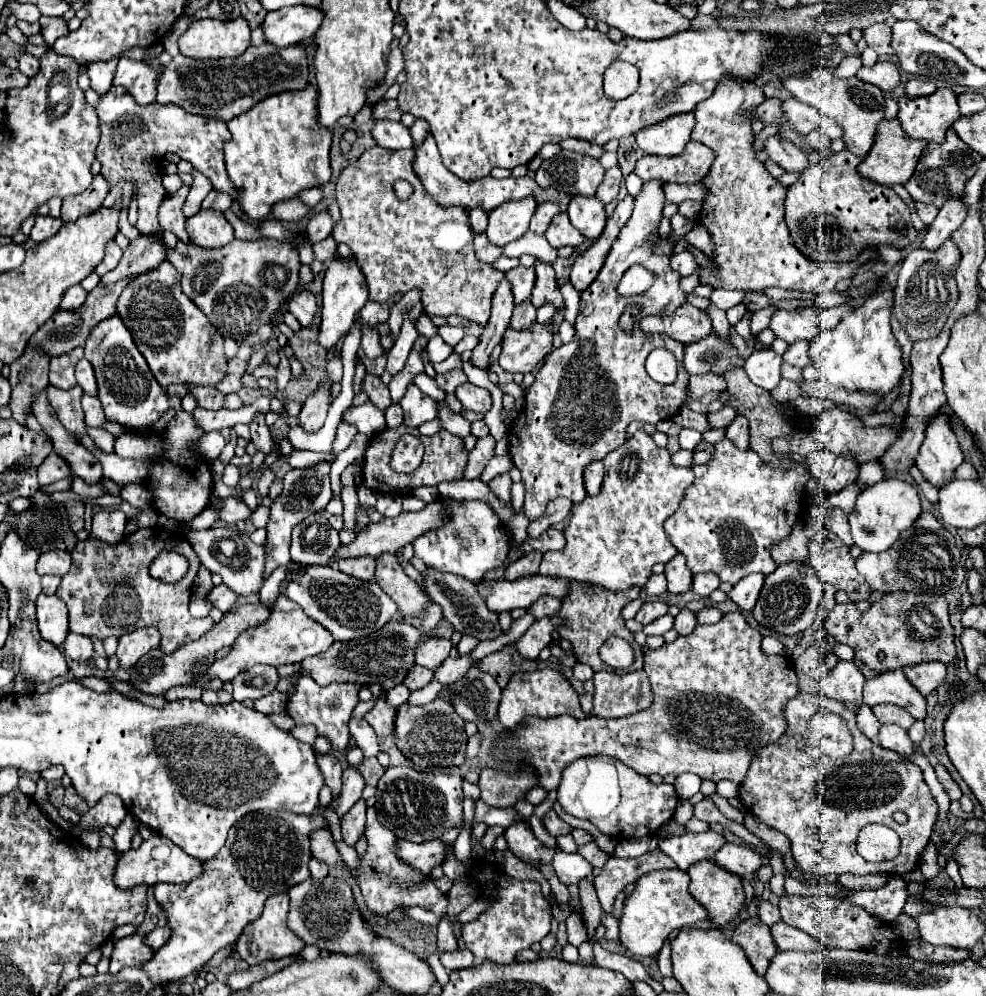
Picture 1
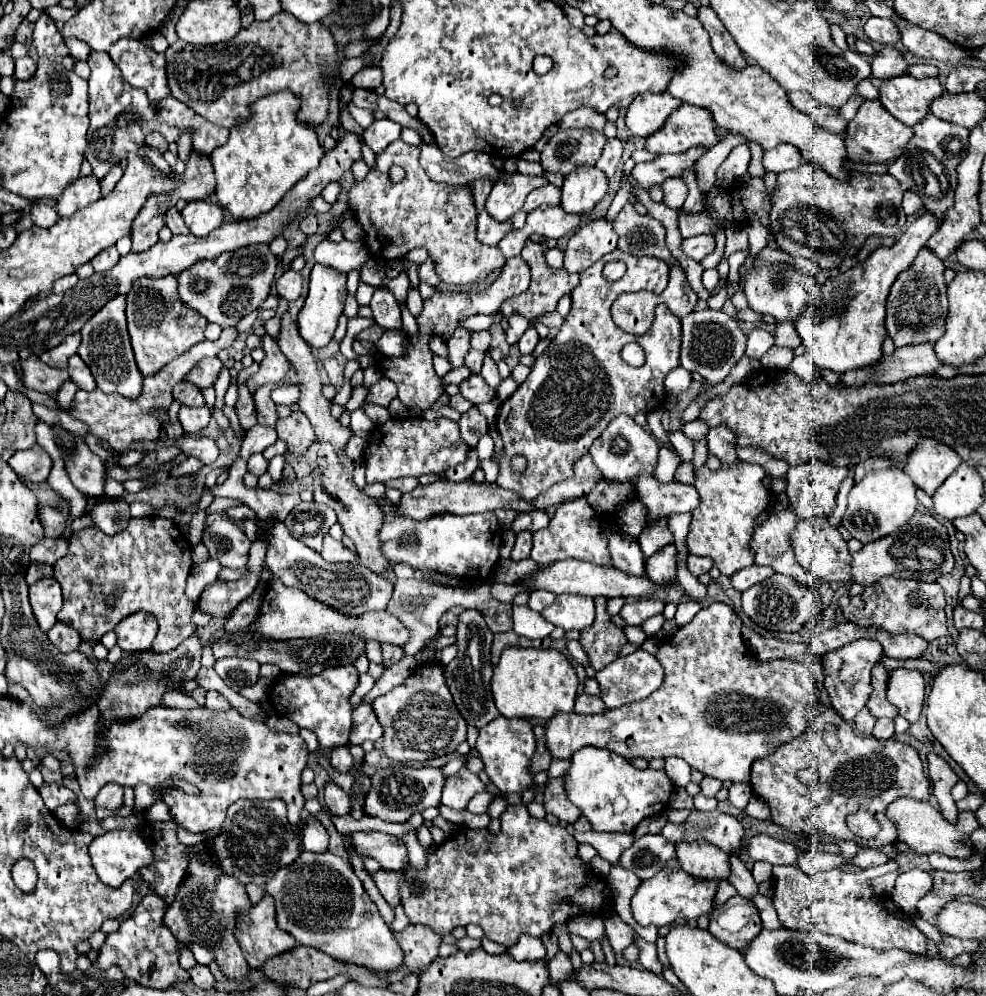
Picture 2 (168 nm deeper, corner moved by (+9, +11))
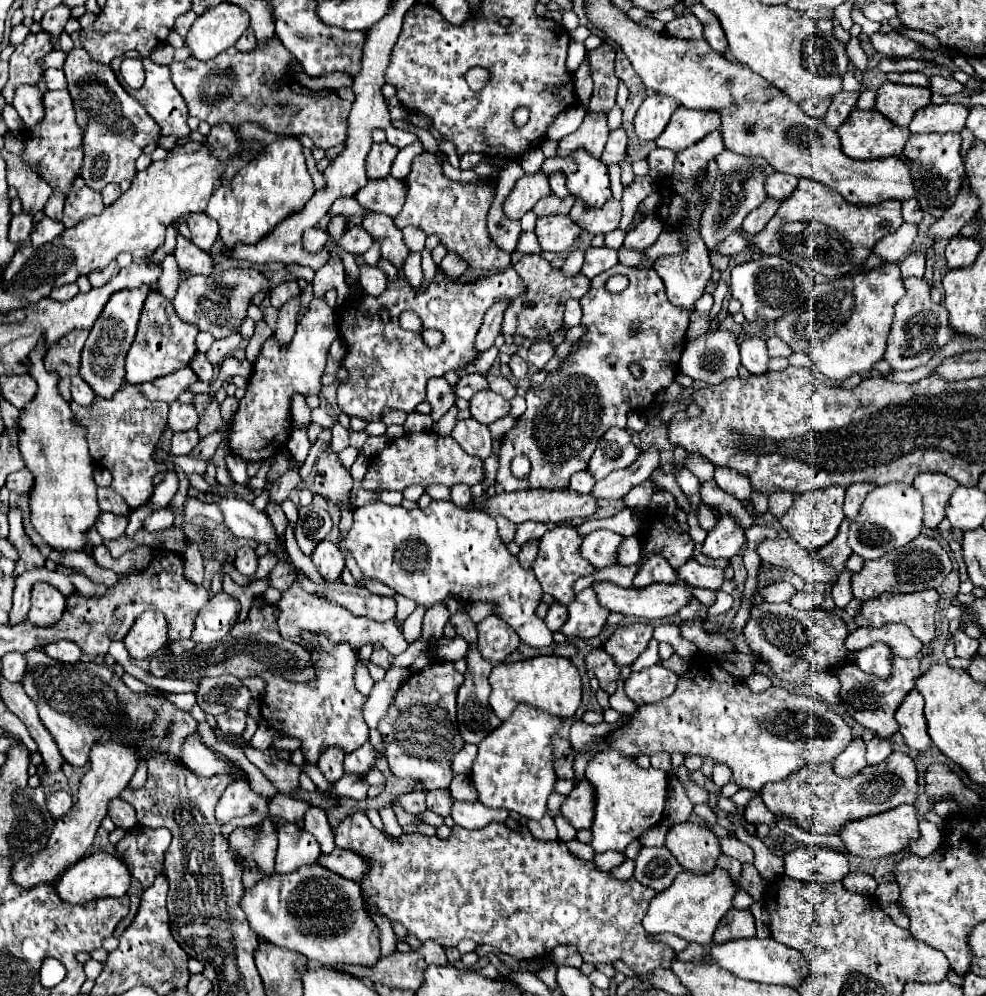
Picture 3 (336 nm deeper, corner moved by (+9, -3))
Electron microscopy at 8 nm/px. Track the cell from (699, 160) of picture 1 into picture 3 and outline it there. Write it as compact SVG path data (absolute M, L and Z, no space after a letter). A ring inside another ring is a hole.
M679 105L673 111L667 129L655 139L655 143L659 147L681 151L715 131L719 125L721 119L717 111L689 111L689 107Z

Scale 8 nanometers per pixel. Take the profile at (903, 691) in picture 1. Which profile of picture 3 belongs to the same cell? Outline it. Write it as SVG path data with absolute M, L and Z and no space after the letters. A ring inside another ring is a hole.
M911 691L903 699L895 717L899 723L899 731L911 749L925 753L933 747L931 737L927 735L927 721L923 715L923 697L917 691Z

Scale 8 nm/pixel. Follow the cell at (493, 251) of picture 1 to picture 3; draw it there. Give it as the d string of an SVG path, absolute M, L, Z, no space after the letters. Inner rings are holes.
M493 201L487 217L487 227L491 231L493 241L505 249L505 251L515 251L519 233L521 233L521 223L517 219L507 219L503 215L503 203Z

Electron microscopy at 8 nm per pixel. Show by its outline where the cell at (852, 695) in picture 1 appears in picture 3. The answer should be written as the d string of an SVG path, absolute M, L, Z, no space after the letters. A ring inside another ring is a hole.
M875 643L863 651L857 651L855 665L861 667L861 671L865 671L865 673L887 679L887 675L891 673L893 657L895 655L891 655L891 647L887 647L885 643Z

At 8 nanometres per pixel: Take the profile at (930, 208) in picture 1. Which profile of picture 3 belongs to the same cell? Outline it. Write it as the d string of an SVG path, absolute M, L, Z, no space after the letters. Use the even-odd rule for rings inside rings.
M907 199L907 201L903 201L903 219L905 219L907 223L921 223L923 211L921 211L917 199Z

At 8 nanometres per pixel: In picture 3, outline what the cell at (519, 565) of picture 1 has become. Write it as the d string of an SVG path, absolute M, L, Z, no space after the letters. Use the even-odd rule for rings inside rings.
M539 539L535 541L527 541L523 547L521 547L521 553L519 553L519 561L525 569L531 569L535 557L537 557L537 551L539 551Z

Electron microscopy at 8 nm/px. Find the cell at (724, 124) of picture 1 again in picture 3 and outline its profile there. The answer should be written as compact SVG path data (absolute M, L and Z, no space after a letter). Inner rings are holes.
M695 3L691 7L691 13L703 23L703 35L711 49L715 49L717 53L725 53L727 39L723 35L723 29L719 27L719 19L715 19L715 15L711 15L711 11L707 11L707 7L703 7L701 3Z

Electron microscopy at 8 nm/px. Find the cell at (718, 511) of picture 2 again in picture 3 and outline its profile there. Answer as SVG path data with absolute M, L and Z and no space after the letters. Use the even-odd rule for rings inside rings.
M717 515L717 525L707 533L707 539L701 547L703 555L711 559L731 559L739 553L745 543L743 529L729 515Z

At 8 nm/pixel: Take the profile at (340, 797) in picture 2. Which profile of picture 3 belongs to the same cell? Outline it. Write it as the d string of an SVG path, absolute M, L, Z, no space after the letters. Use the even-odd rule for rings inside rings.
M357 811L353 813L351 817L347 817L335 831L335 845L339 849L349 849L361 857L365 857L367 865L369 865L369 871L365 873L363 881L359 883L361 885L361 895L363 895L363 901L365 901L365 907L371 903L373 909L377 909L381 915L385 915L391 923L393 921L399 921L407 927L409 933L413 933L415 937L419 937L419 941L437 941L439 945L443 947L457 947L457 943L461 939L473 939L475 943L483 943L483 945L493 945L495 949L507 953L507 955L513 955L521 961L529 961L529 959L545 959L545 955L551 955L551 951L557 947L557 945L573 945L579 949L579 953L583 955L583 961L587 963L615 963L615 961L623 961L625 965L629 965L637 975L651 975L657 967L665 967L665 969L671 969L671 963L675 961L675 951L665 945L665 943L659 943L659 941L653 941L651 939L651 933L647 933L641 925L641 919L645 917L647 909L649 909L649 903L651 899L657 895L655 891L651 891L651 887L643 887L635 877L631 879L615 879L611 877L611 873L607 871L599 871L591 861L583 861L579 857L575 857L567 845L563 841L551 841L551 843L541 843L537 841L527 827L521 827L519 831L509 831L509 827L505 823L489 823L481 829L475 829L475 831L469 831L469 829L463 829L459 825L455 825L451 829L451 835L449 839L439 839L439 837L427 837L427 835L409 835L409 833L403 833L395 839L391 839L389 835L385 835L383 831L375 829L371 825L371 821L367 819L365 813Z

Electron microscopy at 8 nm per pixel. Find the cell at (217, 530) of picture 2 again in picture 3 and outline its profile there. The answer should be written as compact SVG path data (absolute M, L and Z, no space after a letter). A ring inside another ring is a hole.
M241 547L239 551L237 551L237 557L235 557L235 561L233 561L233 565L235 565L235 569L239 571L239 573L243 573L243 575L253 575L255 571L257 571L257 553L255 553L255 549L251 549L251 547Z

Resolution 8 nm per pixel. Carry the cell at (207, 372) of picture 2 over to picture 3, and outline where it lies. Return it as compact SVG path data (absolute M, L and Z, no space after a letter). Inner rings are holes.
M185 367L185 369L179 369L179 371L171 373L171 375L165 375L161 379L155 379L151 383L141 383L137 387L151 401L173 403L177 399L177 395L183 393L195 381L197 381L197 375L193 373L193 369L191 367Z

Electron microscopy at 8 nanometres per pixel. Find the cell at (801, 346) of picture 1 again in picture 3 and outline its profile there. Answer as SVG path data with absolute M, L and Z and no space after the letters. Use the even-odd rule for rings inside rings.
M769 337L767 347L769 347L769 357L789 357L791 355L791 349L777 337Z

